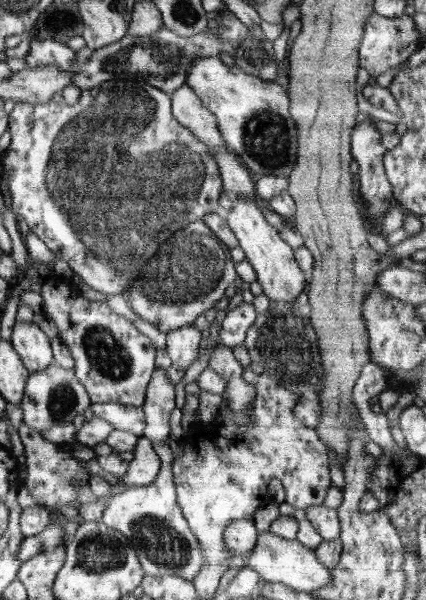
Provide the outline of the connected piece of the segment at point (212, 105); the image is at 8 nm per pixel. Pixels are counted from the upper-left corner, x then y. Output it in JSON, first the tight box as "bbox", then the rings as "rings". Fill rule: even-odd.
{"bbox":[185,56,298,179],"rings":[[[213,56],[198,57],[190,65],[185,83],[200,97],[202,104],[216,117],[218,130],[220,131],[222,138],[227,142],[227,148],[229,148],[230,152],[236,155],[236,158],[248,169],[254,179],[264,175],[289,177],[290,173],[294,172],[294,166],[296,166],[296,162],[298,162],[297,128],[295,120],[292,118],[289,111],[290,99],[287,89],[282,87],[282,85],[279,85],[277,82],[268,81],[258,76],[246,74],[237,65],[234,65],[233,67],[228,66],[222,59]]]}

